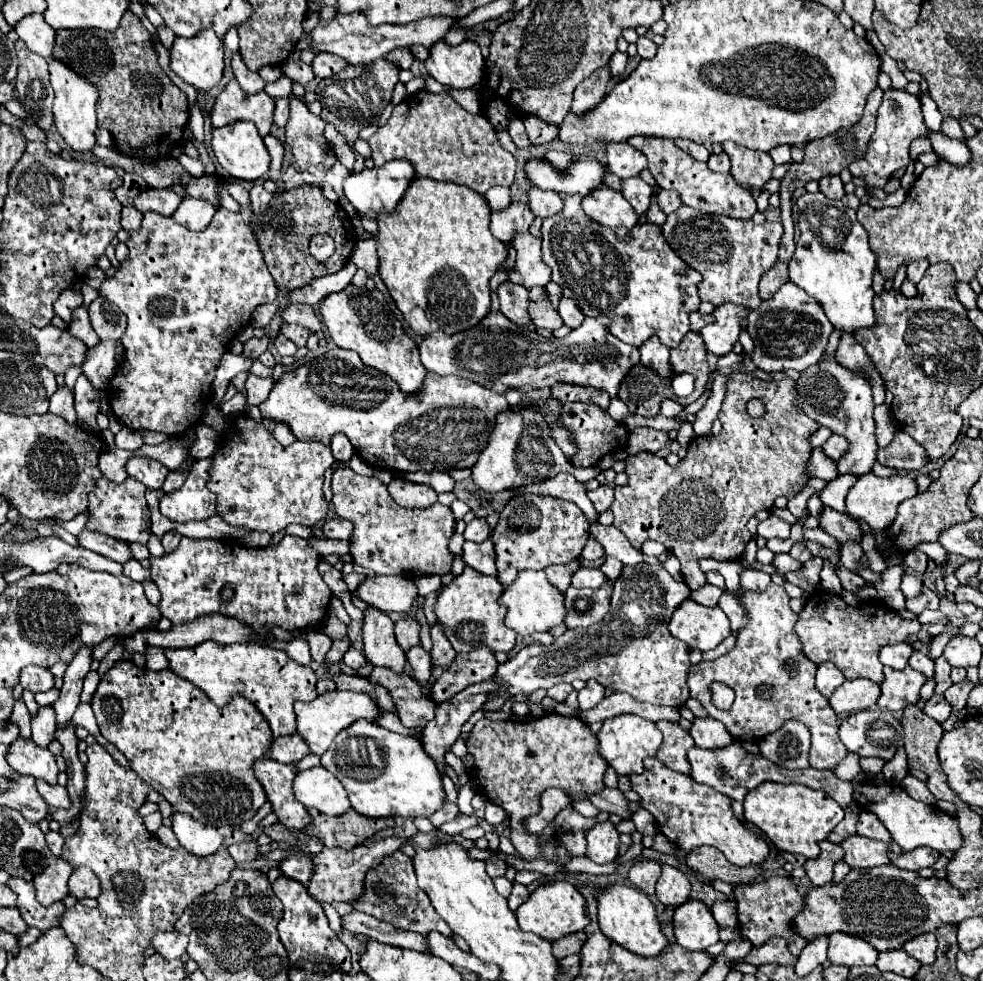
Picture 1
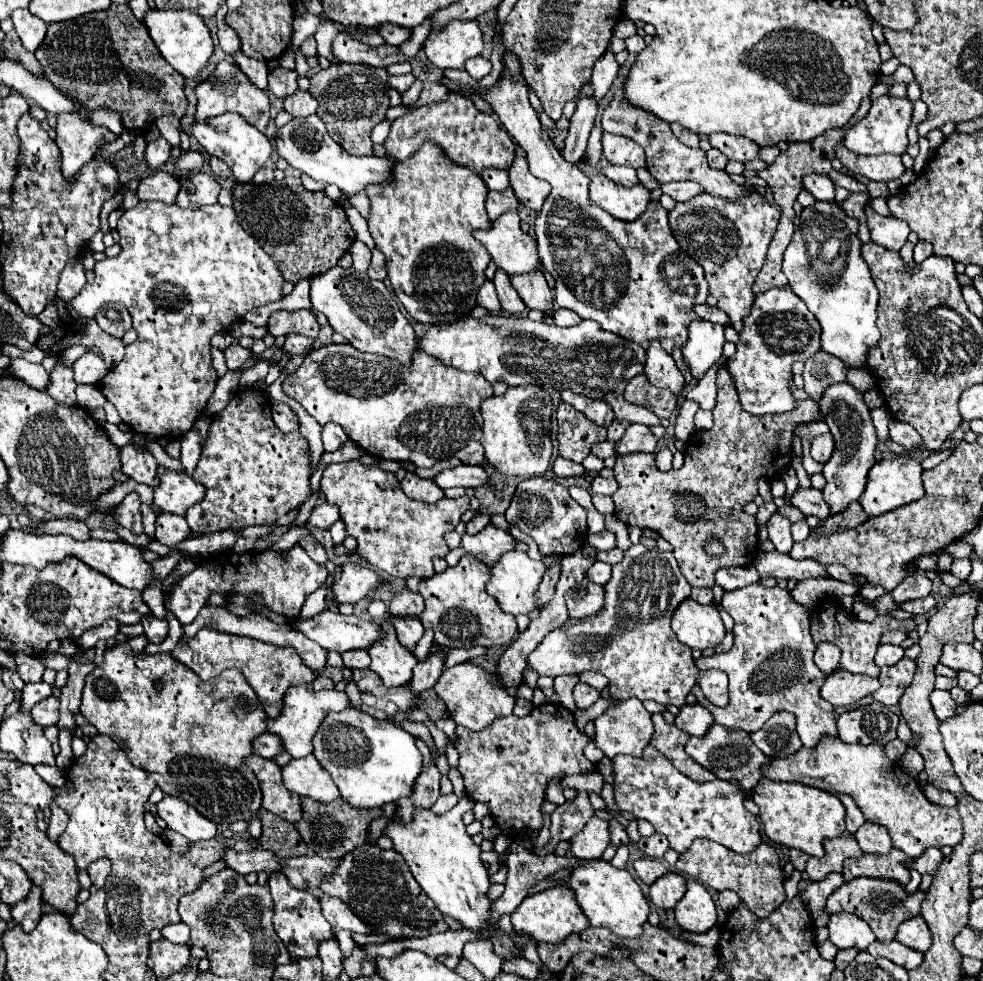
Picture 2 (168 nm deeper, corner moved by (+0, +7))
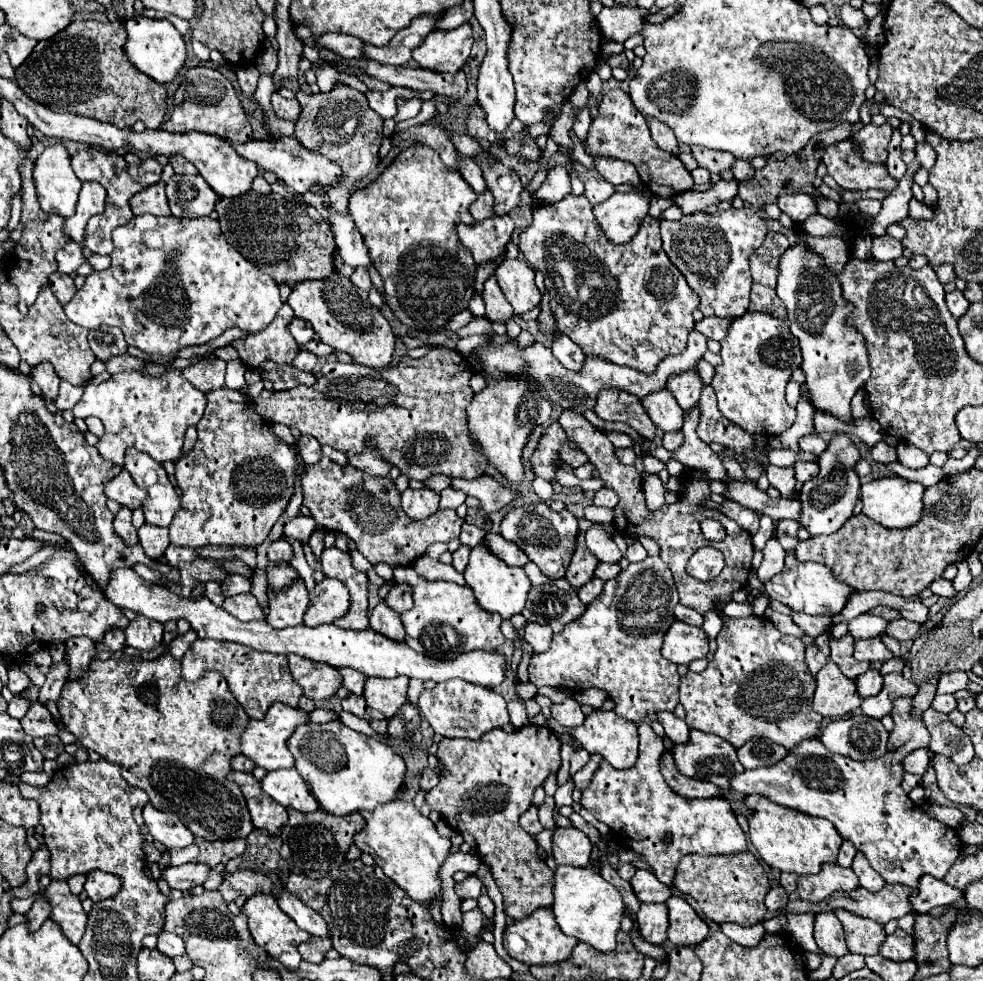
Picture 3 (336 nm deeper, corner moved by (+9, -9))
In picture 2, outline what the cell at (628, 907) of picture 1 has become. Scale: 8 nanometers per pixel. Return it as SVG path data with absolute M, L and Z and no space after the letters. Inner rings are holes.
M589 860L575 868L571 874L571 888L577 896L577 902L591 926L605 926L619 938L639 938L643 936L643 926L649 918L651 906L639 884L627 870L619 870L605 860Z

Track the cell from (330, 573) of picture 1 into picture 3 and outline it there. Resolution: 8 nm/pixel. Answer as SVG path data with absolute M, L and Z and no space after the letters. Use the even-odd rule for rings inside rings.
M278 540L278 542L272 542L266 550L266 556L270 560L290 560L292 558L292 546L284 540Z

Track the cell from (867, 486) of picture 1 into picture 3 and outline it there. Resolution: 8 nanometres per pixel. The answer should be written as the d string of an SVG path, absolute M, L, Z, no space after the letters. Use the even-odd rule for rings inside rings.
M898 476L878 478L878 480L864 484L860 488L860 494L862 494L862 502L864 502L862 514L868 514L868 518L876 520L878 524L882 524L886 528L910 528L922 516L924 486L918 482L910 482L910 480L904 480Z

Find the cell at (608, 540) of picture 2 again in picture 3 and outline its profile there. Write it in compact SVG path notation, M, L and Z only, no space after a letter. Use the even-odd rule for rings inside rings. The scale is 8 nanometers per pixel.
M592 524L586 530L586 544L596 554L596 558L600 558L600 562L620 562L622 558L620 548L602 524Z

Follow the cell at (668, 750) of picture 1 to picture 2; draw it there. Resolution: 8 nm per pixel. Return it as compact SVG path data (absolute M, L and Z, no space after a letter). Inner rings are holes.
M653 714L653 724L655 724L655 734L651 738L651 744L667 756L669 762L673 762L673 766L683 772L685 776L689 776L695 782L709 782L715 780L715 776L711 772L705 772L705 768L701 768L695 760L689 760L689 756L685 754L683 746L689 740L689 734L675 728L675 724L667 724L663 720L661 714Z

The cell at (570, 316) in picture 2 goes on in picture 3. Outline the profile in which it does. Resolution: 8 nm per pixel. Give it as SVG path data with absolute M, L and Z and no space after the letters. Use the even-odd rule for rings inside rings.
M560 334L560 340L556 340L556 344L552 344L552 354L556 360L560 360L560 364L572 372L580 372L584 366L584 352L578 348L576 342L572 342L566 334Z

